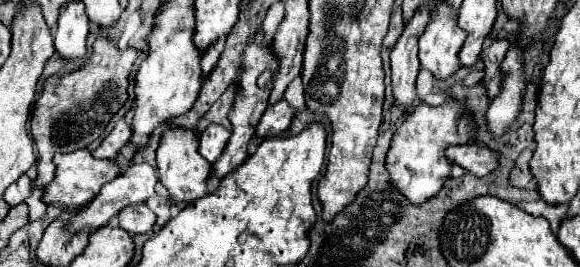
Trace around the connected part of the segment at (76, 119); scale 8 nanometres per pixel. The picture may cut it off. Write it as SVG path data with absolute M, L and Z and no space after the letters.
M97 39L93 53L79 71L69 75L53 75L45 81L45 89L35 103L31 119L31 135L39 151L35 179L39 189L45 189L55 179L57 167L53 163L53 155L57 151L57 135L61 135L61 143L73 143L73 139L75 143L93 143L105 131L111 117L123 107L127 101L127 79L137 57L137 49L121 53L107 39Z

